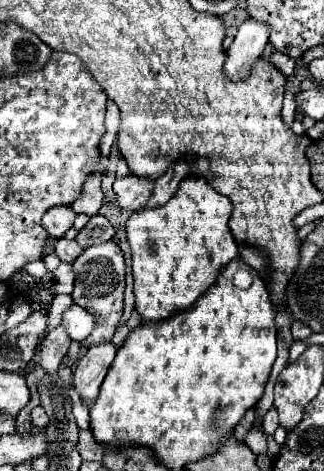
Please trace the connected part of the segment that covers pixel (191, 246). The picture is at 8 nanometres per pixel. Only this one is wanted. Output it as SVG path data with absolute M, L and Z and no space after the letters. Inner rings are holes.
M189 175L179 183L177 193L163 205L155 209L139 209L133 211L127 219L127 241L131 245L133 257L133 281L135 281L135 307L143 321L161 321L175 311L185 311L195 303L199 295L203 295L209 285L215 281L217 271L235 259L237 243L229 229L233 203L229 197L213 191L209 183L197 175Z

